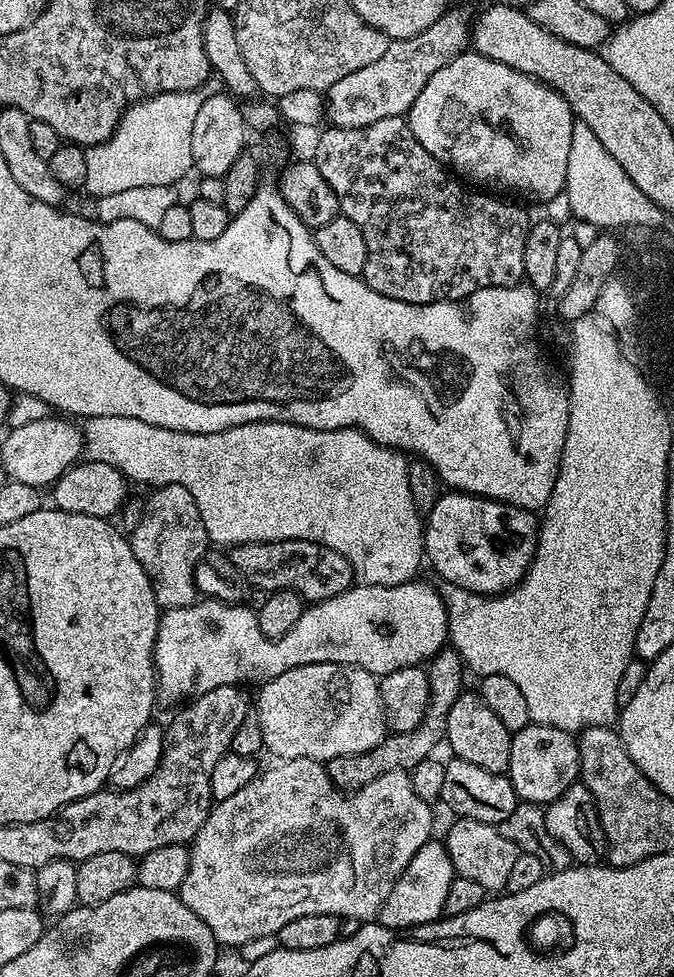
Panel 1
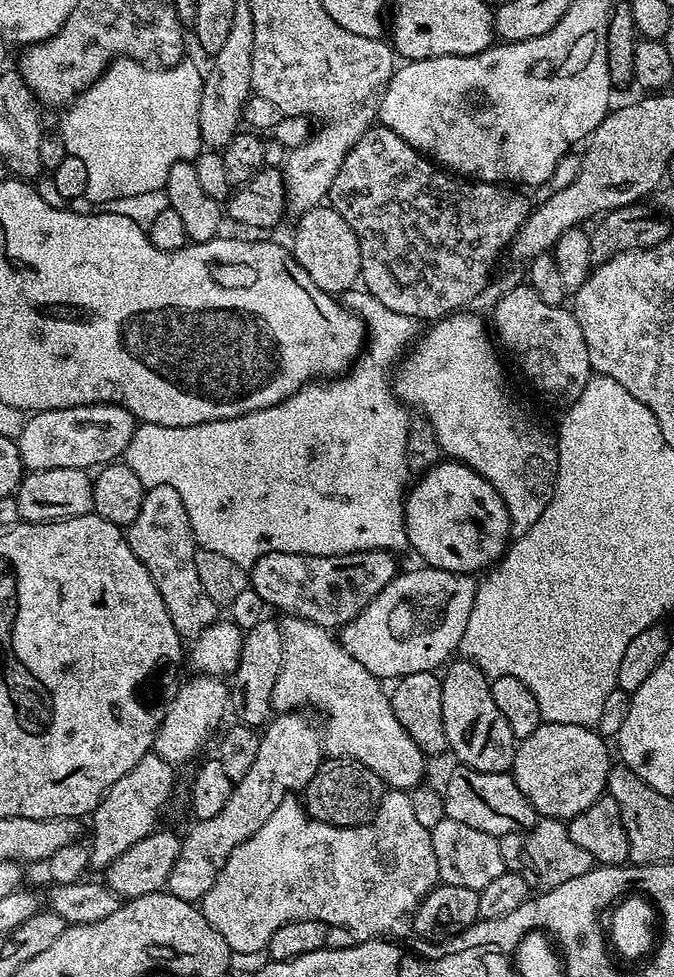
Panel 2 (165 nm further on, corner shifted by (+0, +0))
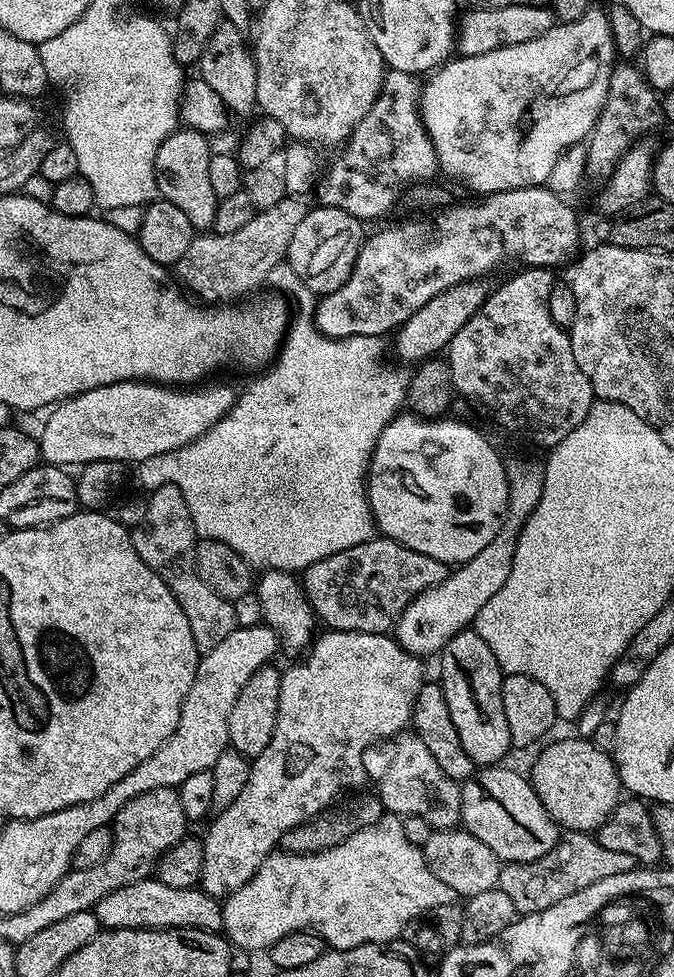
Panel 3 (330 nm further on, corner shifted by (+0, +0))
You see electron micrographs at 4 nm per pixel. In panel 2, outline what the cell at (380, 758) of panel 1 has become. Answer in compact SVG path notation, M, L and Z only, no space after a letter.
M328 758L318 766L314 778L302 790L302 803L308 809L309 816L318 822L326 822L330 826L339 828L356 828L360 824L367 824L376 815L376 806L380 803L382 782L374 770L362 766L362 762L347 758Z

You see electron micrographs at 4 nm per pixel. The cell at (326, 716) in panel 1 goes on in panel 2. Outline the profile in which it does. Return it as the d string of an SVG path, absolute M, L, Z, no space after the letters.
M285 615L279 621L282 642L284 643L284 661L282 670L278 674L278 682L274 682L274 694L272 695L272 707L277 713L308 710L304 708L317 708L324 715L322 723L322 748L329 757L347 758L362 762L389 789L411 790L425 779L424 763L426 757L420 751L420 747L402 730L402 722L394 718L394 710L389 693L385 685L362 666L340 645L339 639L329 629L321 624L315 624L304 620L301 616Z

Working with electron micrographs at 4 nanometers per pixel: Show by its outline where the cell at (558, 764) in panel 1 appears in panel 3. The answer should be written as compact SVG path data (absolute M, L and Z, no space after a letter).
M588 738L558 740L548 745L539 754L530 771L530 779L532 788L552 820L569 832L595 833L604 825L606 818L610 818L622 799L622 785L615 759Z

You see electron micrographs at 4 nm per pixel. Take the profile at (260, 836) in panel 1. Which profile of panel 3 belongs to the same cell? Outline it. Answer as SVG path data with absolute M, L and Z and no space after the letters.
M385 814L378 822L358 829L354 834L350 834L350 838L346 838L341 844L333 848L327 848L321 852L306 854L305 856L300 856L296 852L285 852L283 850L277 850L269 854L266 862L262 862L262 866L258 866L254 878L250 878L250 882L246 882L246 886L234 890L234 894L230 894L223 901L224 927L222 932L229 945L235 946L239 951L249 954L257 954L256 952L260 951L260 953L263 953L265 950L271 948L274 942L278 942L278 938L286 938L286 934L290 934L291 932L312 932L315 936L321 936L325 945L332 950L357 948L363 944L388 946L393 942L399 941L404 935L404 928L407 924L411 924L413 920L419 918L428 908L454 904L457 903L457 900L456 892L450 890L450 886L446 886L446 882L441 882L430 870L430 866L424 857L423 847L414 842L410 842L410 838L406 838L403 819L391 814Z

